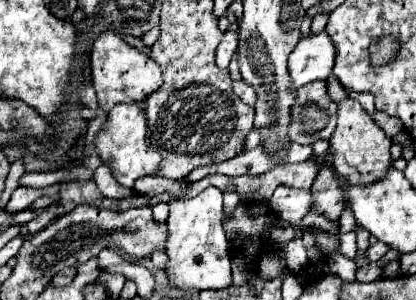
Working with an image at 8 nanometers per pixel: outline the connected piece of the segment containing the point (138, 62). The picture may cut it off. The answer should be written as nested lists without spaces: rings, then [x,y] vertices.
[[[102,32],[92,46],[92,84],[98,94],[98,104],[108,112],[118,102],[140,102],[144,100],[154,88],[162,84],[162,72],[150,56],[128,46],[122,38],[114,32]]]

